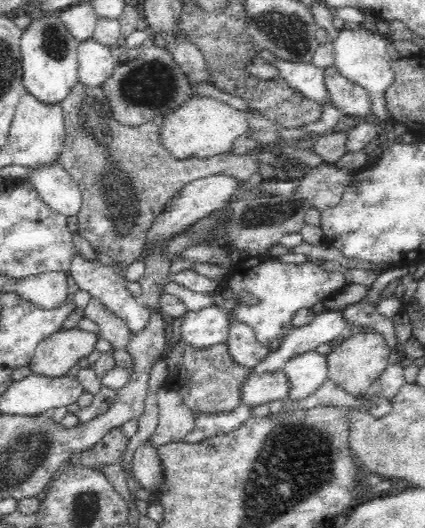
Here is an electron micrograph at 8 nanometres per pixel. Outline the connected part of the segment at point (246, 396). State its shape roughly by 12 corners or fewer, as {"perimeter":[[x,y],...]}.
{"perimeter":[[283,371],[254,372],[242,380],[241,402],[256,407],[286,400]]}

